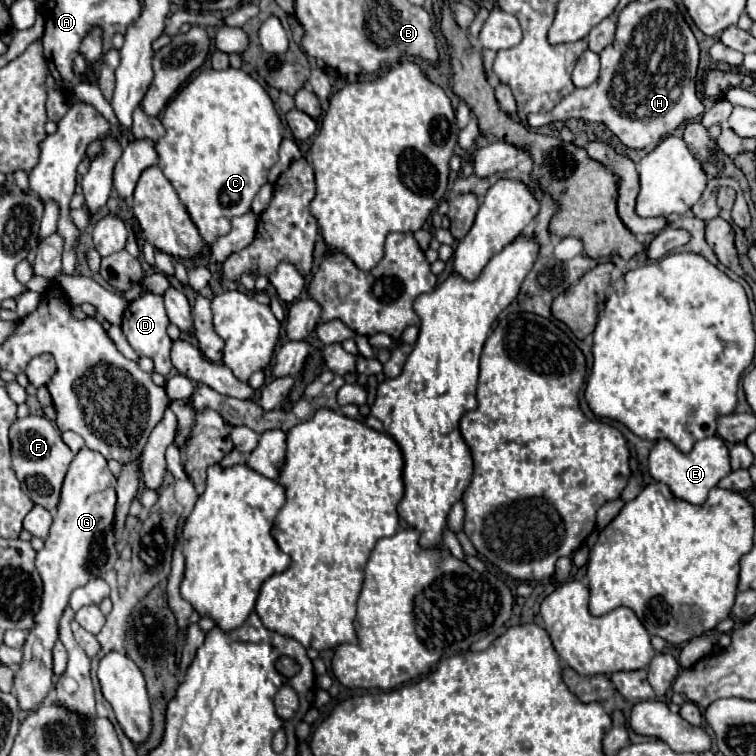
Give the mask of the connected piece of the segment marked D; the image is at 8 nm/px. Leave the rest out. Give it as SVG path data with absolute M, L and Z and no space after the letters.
M144 292L140 298L130 302L126 312L124 312L124 318L122 318L122 330L124 330L124 336L130 342L130 346L136 350L138 356L152 358L154 372L158 372L162 376L168 376L170 370L172 370L172 362L170 362L172 340L166 334L168 324L170 324L170 320L166 316L162 296L156 296L156 294L150 294L150 292Z

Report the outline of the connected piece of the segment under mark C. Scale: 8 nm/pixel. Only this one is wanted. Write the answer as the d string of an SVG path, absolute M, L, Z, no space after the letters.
M202 68L188 80L182 92L168 102L166 110L160 114L160 120L166 128L166 134L156 142L156 152L160 156L158 166L182 198L186 210L200 230L202 240L206 244L214 244L220 236L230 232L232 218L250 210L254 196L268 182L270 168L278 162L278 148L284 128L276 114L274 102L266 90L242 70Z

